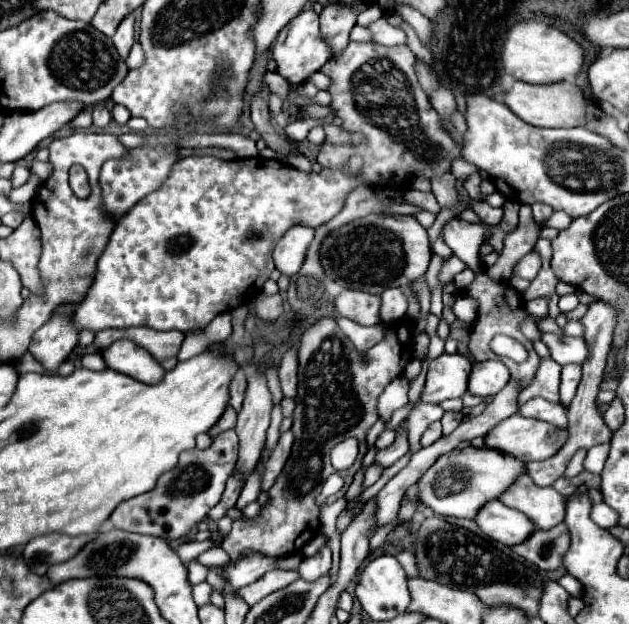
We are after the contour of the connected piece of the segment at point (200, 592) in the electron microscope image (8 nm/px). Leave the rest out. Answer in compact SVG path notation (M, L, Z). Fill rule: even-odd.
M199 583L193 587L193 599L197 605L205 605L209 603L209 595L211 595L211 585L209 583Z

